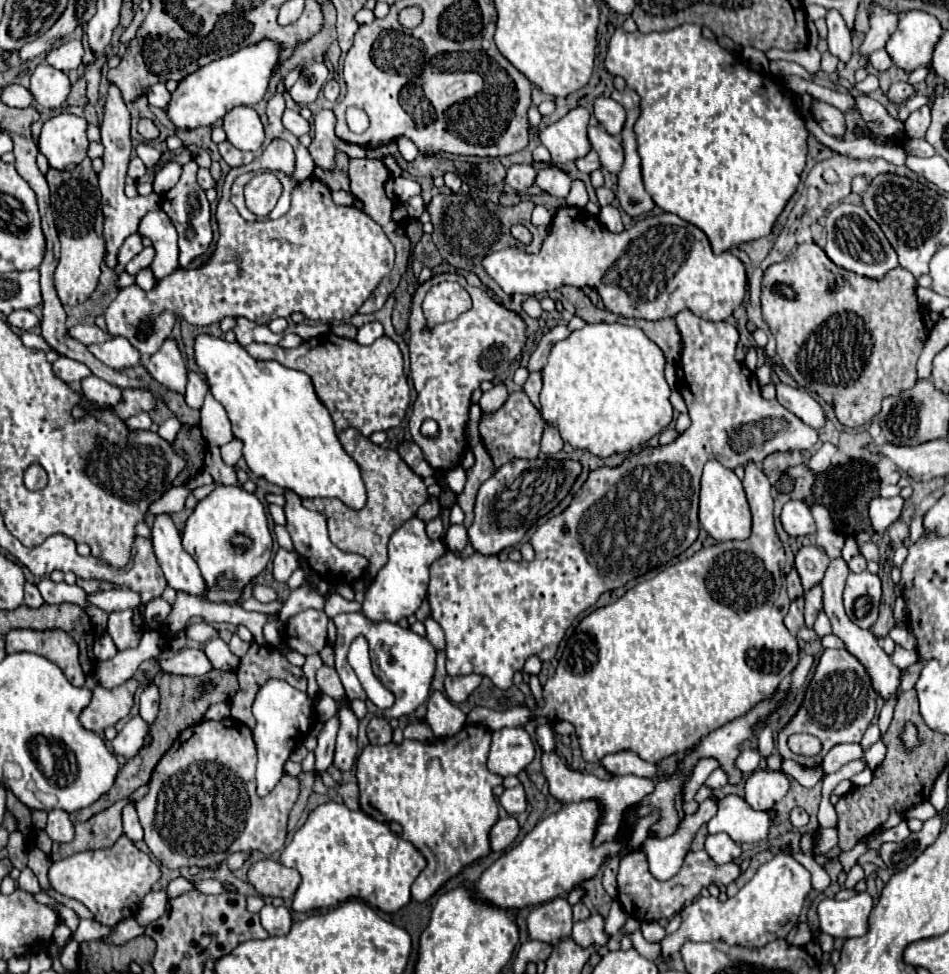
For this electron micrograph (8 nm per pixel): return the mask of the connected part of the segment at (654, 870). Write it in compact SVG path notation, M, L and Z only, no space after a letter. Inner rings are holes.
M708 799L700 805L696 815L690 815L680 823L680 829L674 835L666 837L666 839L648 837L642 843L642 851L646 853L650 873L658 881L666 881L680 871L684 857L690 851L696 831L716 815L716 809L718 809L716 803Z

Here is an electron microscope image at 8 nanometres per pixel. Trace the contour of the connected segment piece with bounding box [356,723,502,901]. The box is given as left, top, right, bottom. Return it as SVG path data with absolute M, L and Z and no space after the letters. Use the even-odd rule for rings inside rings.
M466 723L456 735L452 737L440 737L440 739L432 739L430 743L422 743L422 741L414 741L414 739L404 739L400 745L396 743L388 743L388 745L366 745L362 749L362 753L358 755L358 761L356 761L356 777L358 777L358 787L360 787L360 809L364 813L368 813L370 817L374 817L376 821L382 821L382 823L390 823L390 821L396 821L402 825L402 839L410 841L426 859L426 869L418 875L418 879L414 881L412 885L412 899L416 901L426 901L430 899L450 877L458 875L466 865L474 863L476 859L482 859L490 853L490 841L488 841L488 831L490 827L498 821L498 803L496 803L496 797L492 793L492 789L496 785L502 785L502 777L500 775L494 775L488 771L486 767L486 759L488 759L488 747L490 747L490 735L492 731L486 727L486 725L480 725L480 723Z

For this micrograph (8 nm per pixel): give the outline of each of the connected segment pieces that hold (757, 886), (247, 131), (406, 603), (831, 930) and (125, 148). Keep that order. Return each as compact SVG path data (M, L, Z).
M774 855L768 863L760 865L756 875L726 903L720 903L716 897L698 897L692 905L682 909L682 927L666 935L660 943L662 957L674 955L680 951L686 939L692 941L718 941L724 939L728 945L744 947L764 947L774 939L784 939L790 929L798 923L798 915L806 901L810 885L810 873L790 855Z
M234 107L224 117L224 131L228 141L240 151L258 151L264 143L264 127L252 107Z
M418 517L408 519L390 537L388 563L378 571L370 589L366 591L366 597L362 601L362 613L372 623L382 623L382 621L398 623L402 617L414 615L426 597L426 589L430 581L430 565L436 561L436 557L442 555L444 555L444 545L440 541L428 539L424 523Z
M858 893L844 901L826 897L818 903L820 931L840 939L862 937L868 931L870 911L872 897L868 893Z
M110 83L106 103L104 103L104 121L100 125L102 131L102 145L104 145L104 169L100 173L100 189L102 189L102 211L104 211L104 239L106 239L106 255L104 261L110 269L118 265L116 255L124 239L132 233L138 231L140 219L148 211L160 209L161 196L152 192L149 195L141 196L141 200L130 199L124 195L124 179L126 179L126 169L130 161L130 113L122 101L122 93L118 91L116 85Z

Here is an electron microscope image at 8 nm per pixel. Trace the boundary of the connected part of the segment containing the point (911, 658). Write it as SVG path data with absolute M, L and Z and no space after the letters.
M896 647L894 655L892 655L892 661L898 669L908 669L912 663L918 661L918 655L916 655L916 651L906 651L902 647Z

